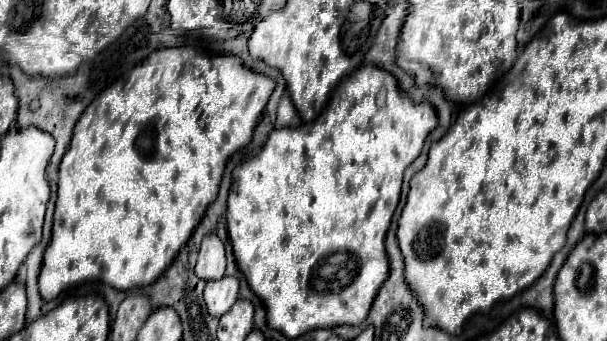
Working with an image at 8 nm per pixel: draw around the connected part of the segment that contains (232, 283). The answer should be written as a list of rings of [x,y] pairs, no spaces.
[[[224,276],[220,280],[210,280],[206,282],[204,288],[204,302],[208,312],[214,318],[224,316],[232,304],[238,300],[238,278],[234,276]]]

